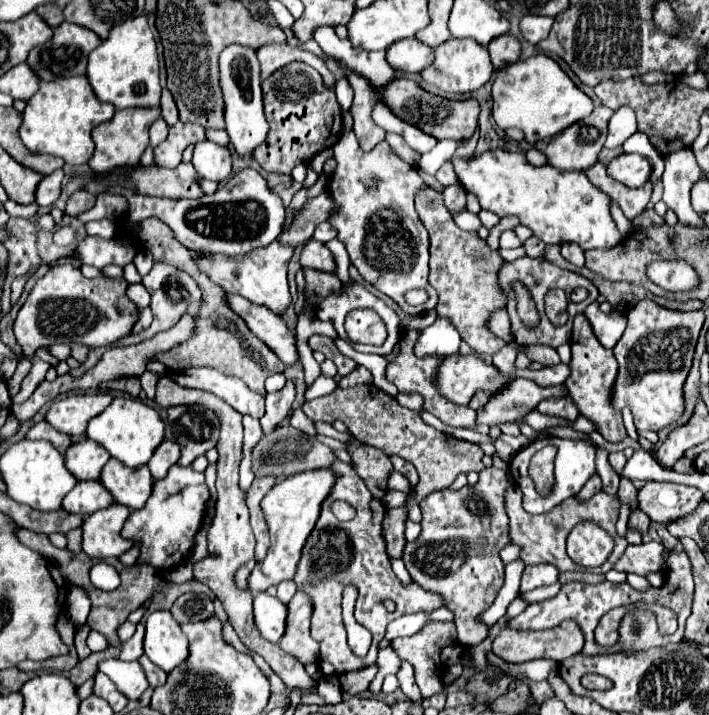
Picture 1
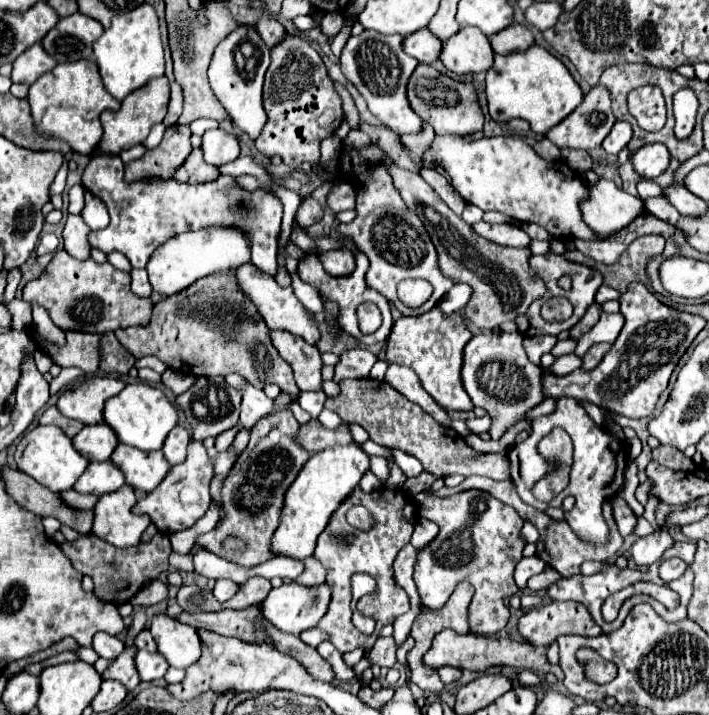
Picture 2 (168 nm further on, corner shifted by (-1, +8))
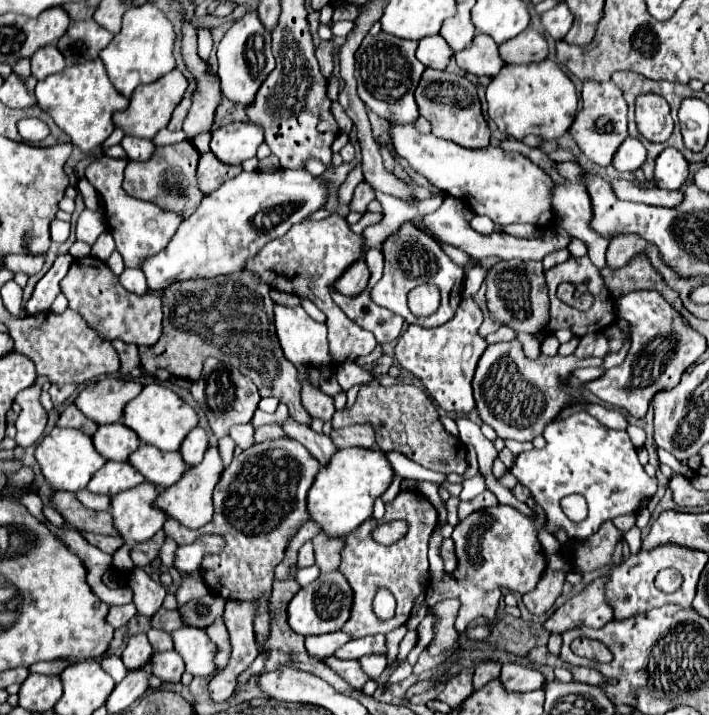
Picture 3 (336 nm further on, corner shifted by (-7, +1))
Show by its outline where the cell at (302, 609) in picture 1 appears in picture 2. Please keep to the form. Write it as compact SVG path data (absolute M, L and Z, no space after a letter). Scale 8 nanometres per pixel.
M309 556L307 560L305 560L305 570L303 570L303 574L295 580L297 584L321 584L321 582L325 582L325 568L323 568L323 564L315 558L315 556Z

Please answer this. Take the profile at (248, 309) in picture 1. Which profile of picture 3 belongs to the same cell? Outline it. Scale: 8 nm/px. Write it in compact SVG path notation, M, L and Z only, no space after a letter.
M309 377L303 379L303 391L301 391L301 399L303 399L303 407L307 409L309 415L319 417L323 421L329 421L335 413L335 405L333 405L333 397L323 393L319 387L315 387Z

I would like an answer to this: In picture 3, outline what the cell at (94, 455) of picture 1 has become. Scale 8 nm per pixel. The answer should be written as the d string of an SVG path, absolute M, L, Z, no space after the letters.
M123 423L101 425L93 435L93 445L107 461L127 461L127 457L139 447L139 437Z

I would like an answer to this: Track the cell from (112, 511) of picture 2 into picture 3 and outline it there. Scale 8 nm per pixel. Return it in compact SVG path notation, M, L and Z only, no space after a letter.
M141 483L139 487L133 487L133 489L127 489L127 491L121 491L119 495L115 495L111 499L111 515L113 515L113 523L115 523L115 529L119 533L119 537L123 539L123 547L119 547L115 553L113 553L113 567L123 571L123 573L131 573L133 569L133 561L129 557L129 551L133 545L137 543L145 543L149 541L165 523L165 513L161 513L159 509L155 509L151 503L155 501L157 497L157 489L151 485L151 483Z

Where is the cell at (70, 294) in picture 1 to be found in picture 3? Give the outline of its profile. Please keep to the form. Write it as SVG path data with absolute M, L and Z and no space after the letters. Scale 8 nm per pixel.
M95 257L75 259L69 273L61 281L61 291L69 299L69 309L83 315L87 325L95 329L101 339L121 339L135 345L155 345L161 337L161 299L153 293L147 293L143 297L129 293L119 283L119 277Z

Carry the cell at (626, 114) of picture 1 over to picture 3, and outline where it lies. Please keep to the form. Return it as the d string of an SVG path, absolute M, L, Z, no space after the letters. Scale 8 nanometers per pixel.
M627 137L619 151L613 155L613 167L617 171L637 171L645 161L645 147L639 139Z

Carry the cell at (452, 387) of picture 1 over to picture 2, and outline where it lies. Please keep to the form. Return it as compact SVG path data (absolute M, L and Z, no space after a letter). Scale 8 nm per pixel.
M489 332L473 336L465 348L461 376L473 404L485 408L491 416L489 436L493 440L499 440L517 422L527 420L527 412L545 398L541 384L543 370L527 358L521 332Z

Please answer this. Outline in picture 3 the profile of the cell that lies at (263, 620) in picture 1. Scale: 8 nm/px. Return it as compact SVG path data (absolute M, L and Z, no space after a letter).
M341 571L319 575L311 585L299 589L295 597L289 603L289 627L299 633L299 635L323 635L323 633L333 633L343 627L343 623L349 619L349 609L351 609L351 599L353 591L347 585L345 577Z

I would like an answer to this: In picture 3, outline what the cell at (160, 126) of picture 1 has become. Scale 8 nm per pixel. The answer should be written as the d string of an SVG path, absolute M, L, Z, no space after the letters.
M123 137L121 145L127 151L129 159L139 159L139 161L151 159L151 155L155 153L155 147L157 147L153 143L153 139L137 139L137 137Z

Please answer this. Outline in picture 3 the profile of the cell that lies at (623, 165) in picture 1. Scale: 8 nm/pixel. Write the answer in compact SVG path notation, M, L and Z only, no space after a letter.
M665 149L655 159L655 177L653 183L661 189L679 189L687 179L685 157L677 149Z

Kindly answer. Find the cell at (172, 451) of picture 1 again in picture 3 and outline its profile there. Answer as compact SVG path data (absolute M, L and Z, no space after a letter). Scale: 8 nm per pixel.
M195 427L195 429L185 437L185 441L183 441L181 447L179 447L179 453L181 453L183 461L185 461L189 467L201 463L203 453L205 453L205 449L207 449L207 443L209 443L209 439L207 439L205 429Z

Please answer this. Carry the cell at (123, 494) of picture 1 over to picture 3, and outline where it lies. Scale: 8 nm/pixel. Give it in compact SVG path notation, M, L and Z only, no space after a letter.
M139 445L137 451L129 455L129 463L157 489L171 487L187 471L187 465L177 451L165 453L149 445Z

